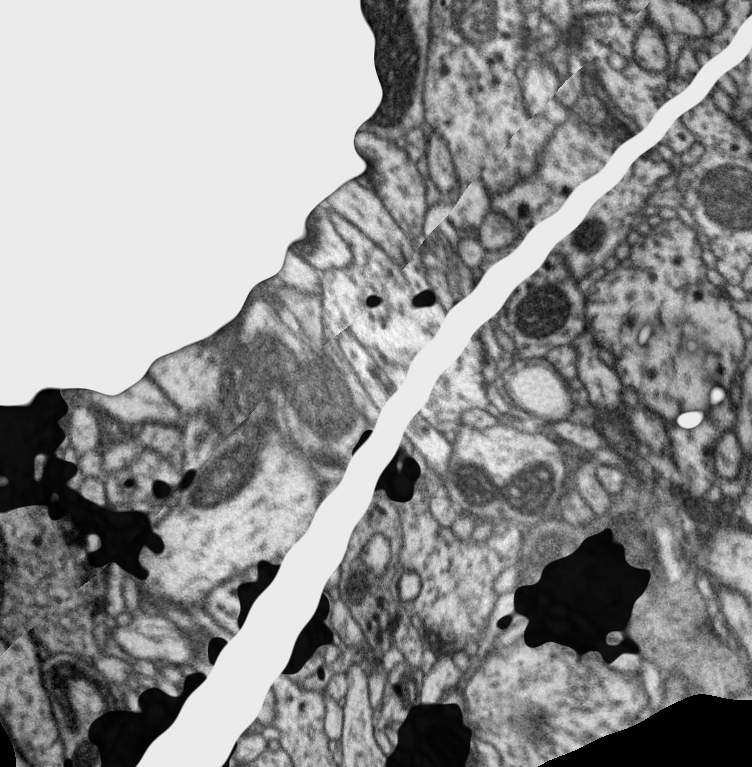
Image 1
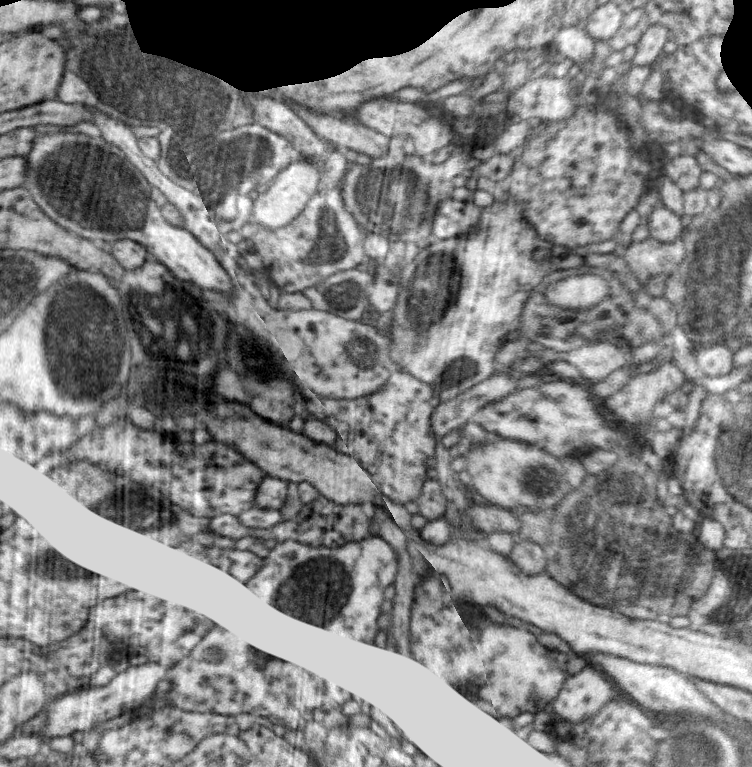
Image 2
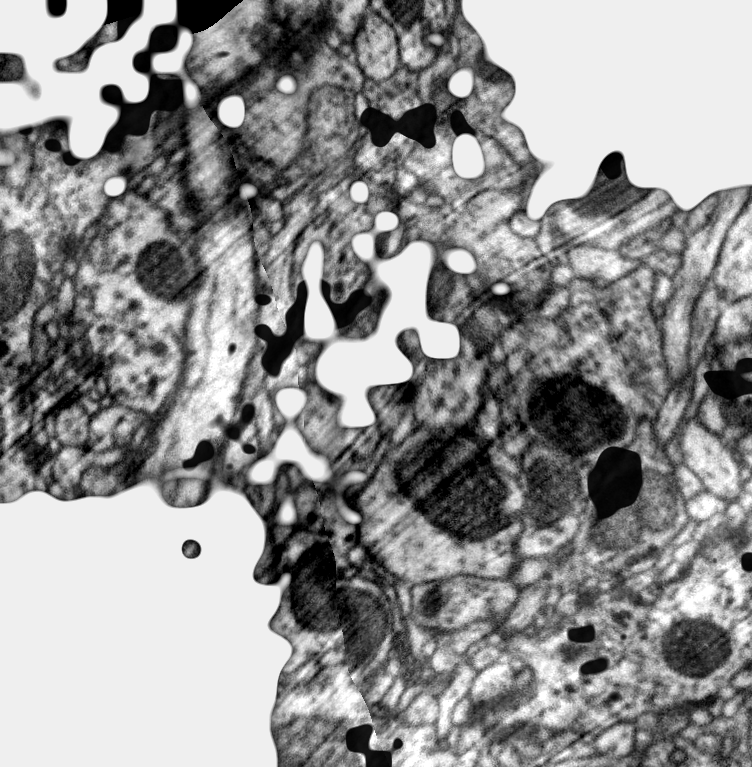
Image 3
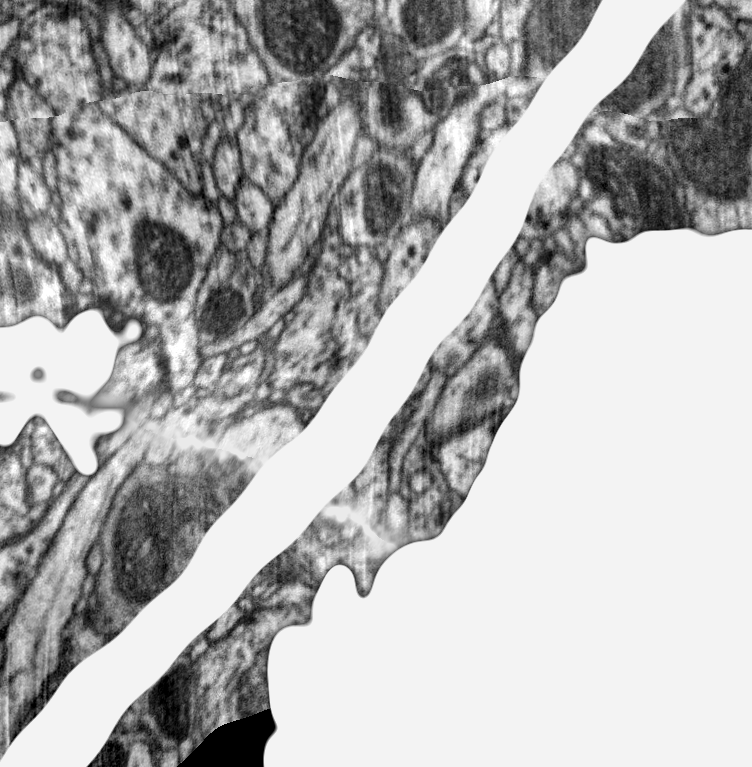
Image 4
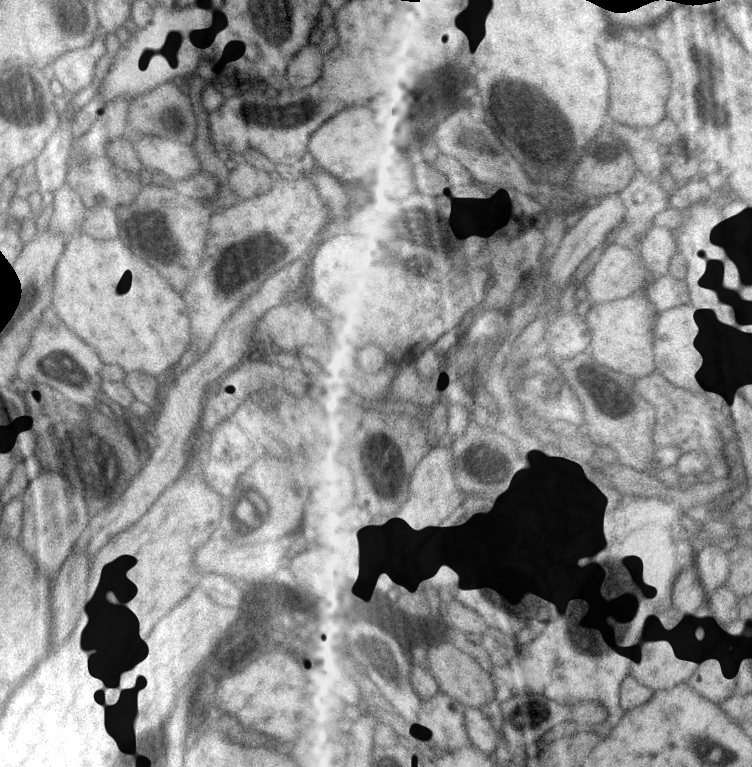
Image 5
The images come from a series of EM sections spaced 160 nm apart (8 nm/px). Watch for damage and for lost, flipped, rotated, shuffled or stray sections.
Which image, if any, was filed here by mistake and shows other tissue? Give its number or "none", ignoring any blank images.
5

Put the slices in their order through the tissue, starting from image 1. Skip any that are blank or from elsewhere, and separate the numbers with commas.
1, 4, 2, 3

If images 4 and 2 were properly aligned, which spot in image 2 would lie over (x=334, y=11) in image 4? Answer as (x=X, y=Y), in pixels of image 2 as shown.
(x=97, y=490)

